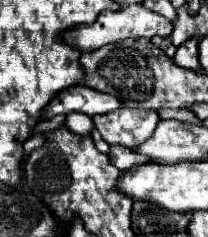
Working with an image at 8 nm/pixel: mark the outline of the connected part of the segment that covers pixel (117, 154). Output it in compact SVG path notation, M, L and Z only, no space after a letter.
M111 147L111 153L109 153L109 159L111 163L121 169L123 173L137 167L137 165L143 165L143 163L149 163L151 159L147 159L145 155L139 155L139 153L133 153L125 147Z

